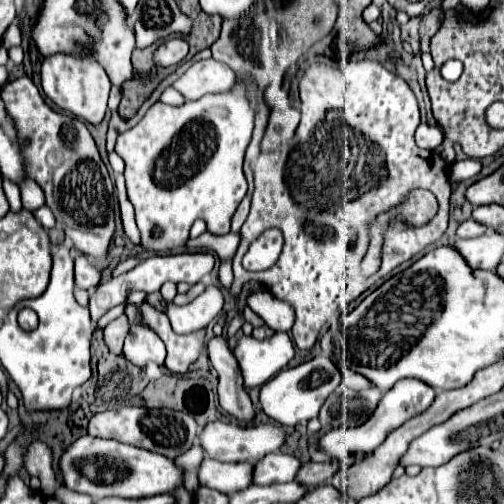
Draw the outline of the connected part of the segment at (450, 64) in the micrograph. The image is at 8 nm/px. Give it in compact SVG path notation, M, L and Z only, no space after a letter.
M446 61L442 67L440 67L440 75L446 79L446 81L456 81L462 73L462 63L460 61Z

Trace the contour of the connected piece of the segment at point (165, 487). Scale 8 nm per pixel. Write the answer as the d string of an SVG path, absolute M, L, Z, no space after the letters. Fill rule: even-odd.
M84 435L84 437L80 437L80 439L76 439L76 441L74 441L74 443L72 443L72 445L70 445L68 449L66 449L66 453L64 453L64 455L62 455L62 459L60 459L60 467L62 467L62 471L64 471L64 483L66 483L66 487L68 487L68 489L72 489L72 491L78 491L78 493L88 493L88 495L90 495L92 499L104 499L104 497L110 497L110 495L114 495L114 497L124 497L124 499L142 499L142 497L150 497L150 495L160 495L160 493L172 493L172 491L176 491L178 487L182 487L182 485L184 485L184 469L182 469L182 467L180 467L178 463L174 463L172 459L168 459L168 457L164 457L164 455L158 455L158 453L154 453L154 451L146 451L146 449L140 449L140 447L134 447L134 445L126 445L126 443L118 443L118 441L108 441L108 439L98 439L98 437L90 437L90 435ZM102 457L106 457L106 459L110 459L110 471L108 471L108 473L106 473L104 477L98 477L98 469L96 469L98 465L96 465L96 461L100 463L100 459L102 459Z

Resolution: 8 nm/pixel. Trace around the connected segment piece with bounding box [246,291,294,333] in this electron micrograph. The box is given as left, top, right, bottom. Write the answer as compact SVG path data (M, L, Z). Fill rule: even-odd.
M250 293L248 299L246 299L248 307L258 313L266 325L274 331L290 331L292 329L292 323L294 323L294 311L288 303L276 299L274 295L270 293Z

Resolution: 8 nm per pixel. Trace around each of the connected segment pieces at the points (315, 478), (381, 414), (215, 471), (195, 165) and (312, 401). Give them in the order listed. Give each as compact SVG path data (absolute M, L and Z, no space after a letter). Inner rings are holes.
M310 461L304 467L300 467L296 481L304 483L304 485L322 485L328 479L332 479L340 467L342 467L342 463L336 465L336 461L326 461L326 463Z
M402 379L402 381L398 381L398 383L382 397L382 401L378 403L376 411L372 413L372 417L370 417L364 425L360 425L360 427L340 427L340 429L332 429L332 431L328 431L328 433L320 439L320 445L322 445L322 449L324 449L326 453L330 453L330 455L336 457L336 459L346 459L350 453L370 453L370 451L374 451L376 447L380 447L380 445L384 443L384 439L386 439L394 429L402 427L402 425L404 425L408 419L412 419L414 415L426 411L426 409L432 405L434 397L436 397L436 391L434 391L430 385L426 385L426 383L418 381L418 379Z
M204 459L198 479L204 487L232 495L234 491L244 491L252 485L254 467L254 463L220 463L214 459Z
M250 81L236 83L226 95L204 95L180 107L154 103L136 127L118 137L116 153L126 163L128 199L136 209L144 249L168 251L186 247L190 227L196 219L204 219L208 231L214 235L230 231L232 215L246 195L242 163L256 119L246 83ZM154 225L164 229L160 239L152 237Z
M320 355L294 369L284 369L274 379L270 379L260 391L260 407L268 417L278 421L280 425L296 425L300 421L318 417L320 407L340 383L342 383L342 373L334 365L334 361Z

